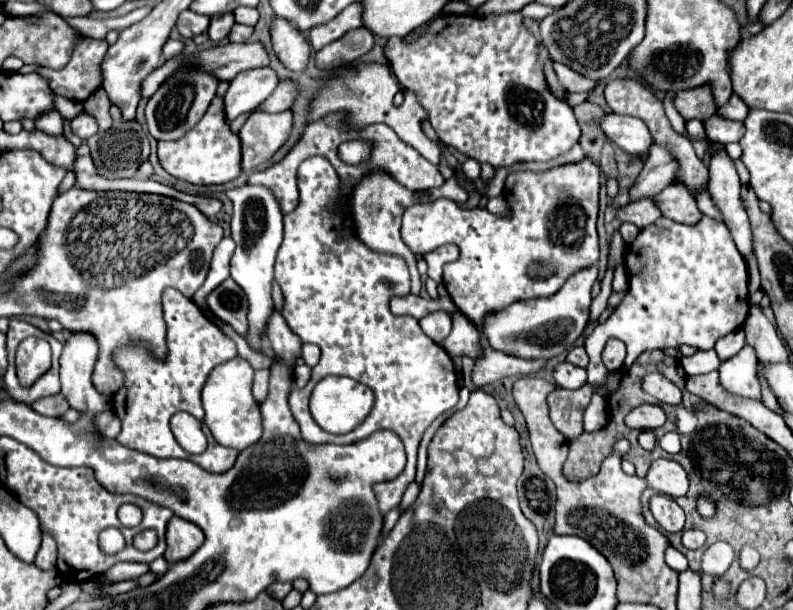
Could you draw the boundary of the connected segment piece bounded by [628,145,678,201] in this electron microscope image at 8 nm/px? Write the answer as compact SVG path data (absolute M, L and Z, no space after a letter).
M652 145L644 169L640 171L636 183L628 191L628 201L638 201L638 197L654 197L656 193L660 193L666 185L674 181L676 167L678 163L664 147Z

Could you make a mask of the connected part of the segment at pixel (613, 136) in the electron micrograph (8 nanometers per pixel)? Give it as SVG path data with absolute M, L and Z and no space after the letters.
M606 113L606 115L598 117L596 123L602 127L602 131L606 133L606 137L612 143L622 147L632 157L644 155L652 145L652 135L650 135L648 127L642 121L638 121L636 117Z

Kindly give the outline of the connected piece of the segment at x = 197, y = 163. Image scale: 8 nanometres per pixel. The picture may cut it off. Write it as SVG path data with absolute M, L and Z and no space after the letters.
M214 97L204 117L198 121L186 137L178 141L158 141L158 159L160 165L174 177L196 183L196 185L220 185L236 179L242 173L242 153L240 137L230 129L222 109L222 97Z

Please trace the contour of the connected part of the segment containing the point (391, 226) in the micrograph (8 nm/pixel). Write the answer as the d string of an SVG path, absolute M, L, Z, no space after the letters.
M372 173L368 175L358 189L354 191L352 197L352 207L350 207L350 215L352 221L356 221L356 235L362 235L362 241L366 243L366 247L378 251L378 253L390 253L390 255L398 255L406 261L408 269L410 269L410 281L412 281L412 293L420 293L422 289L422 281L416 269L416 257L412 255L412 251L404 245L404 241L400 239L400 221L404 211L414 205L414 203L430 203L434 199L447 198L456 203L466 203L468 201L468 193L456 183L456 179L452 177L450 181L446 181L440 189L432 189L432 191L422 191L422 193L414 193L404 189L402 185L398 185L390 175L386 173Z

